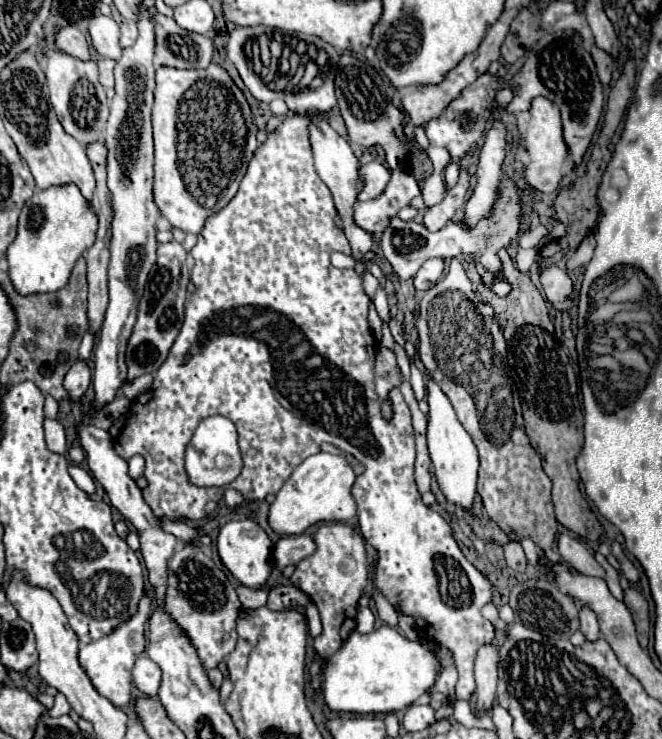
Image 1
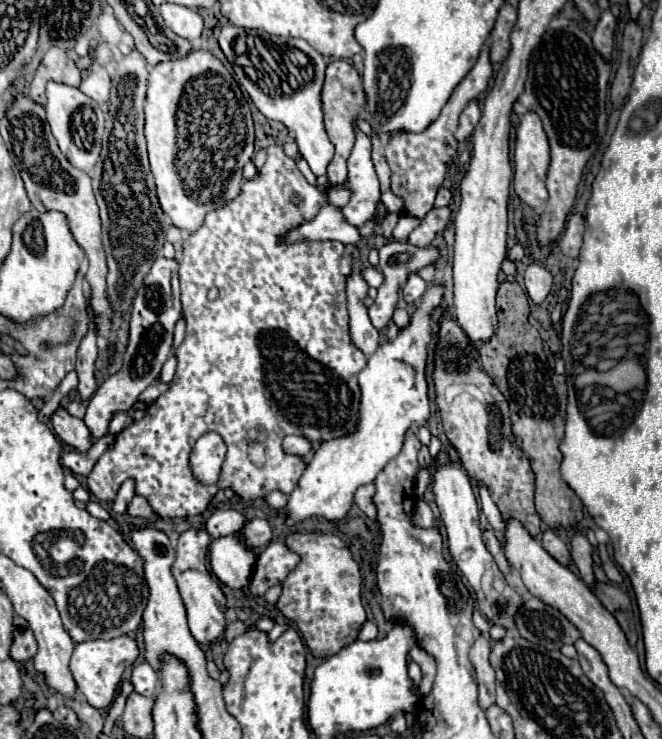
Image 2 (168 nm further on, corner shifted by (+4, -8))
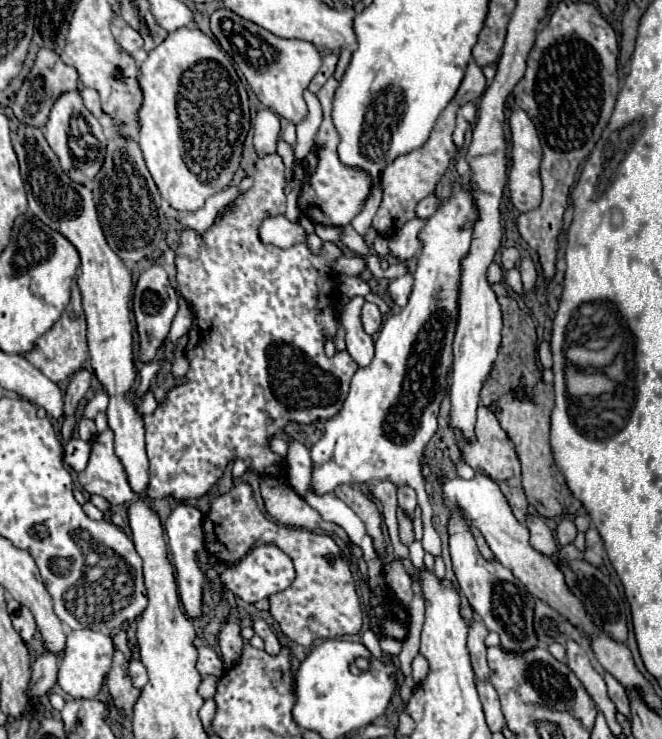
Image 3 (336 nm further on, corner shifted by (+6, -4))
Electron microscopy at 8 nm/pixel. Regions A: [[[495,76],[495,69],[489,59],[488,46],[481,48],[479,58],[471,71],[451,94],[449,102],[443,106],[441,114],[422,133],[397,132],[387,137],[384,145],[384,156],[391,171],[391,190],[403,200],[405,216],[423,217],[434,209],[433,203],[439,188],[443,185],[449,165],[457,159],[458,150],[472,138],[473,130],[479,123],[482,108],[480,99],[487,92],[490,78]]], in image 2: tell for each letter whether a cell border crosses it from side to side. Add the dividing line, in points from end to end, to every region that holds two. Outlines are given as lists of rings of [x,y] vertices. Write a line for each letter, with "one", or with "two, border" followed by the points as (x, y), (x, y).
A: two, border (479, 99), (471, 100), (460, 113), (454, 137), (461, 144)

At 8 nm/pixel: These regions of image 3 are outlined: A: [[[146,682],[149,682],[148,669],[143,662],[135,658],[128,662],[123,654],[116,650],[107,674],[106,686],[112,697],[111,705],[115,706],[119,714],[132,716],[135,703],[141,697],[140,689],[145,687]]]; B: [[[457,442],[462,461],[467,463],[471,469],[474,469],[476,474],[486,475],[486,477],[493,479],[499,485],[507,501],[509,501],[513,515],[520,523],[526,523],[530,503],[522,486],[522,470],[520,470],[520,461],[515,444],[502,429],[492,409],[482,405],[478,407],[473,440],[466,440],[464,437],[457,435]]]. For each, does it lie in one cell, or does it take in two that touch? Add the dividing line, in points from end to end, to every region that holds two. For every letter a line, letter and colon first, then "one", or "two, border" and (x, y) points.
A: two, border (130, 662), (127, 666), (128, 677), (139, 690)
B: one

